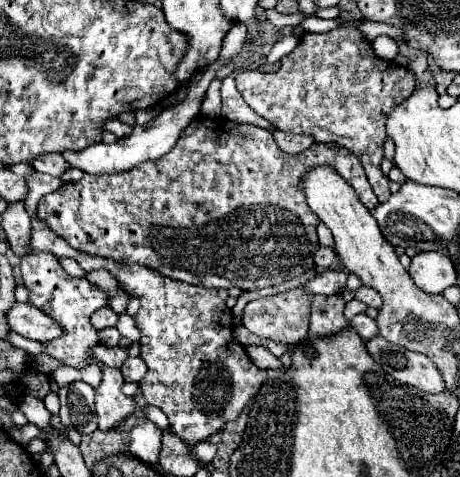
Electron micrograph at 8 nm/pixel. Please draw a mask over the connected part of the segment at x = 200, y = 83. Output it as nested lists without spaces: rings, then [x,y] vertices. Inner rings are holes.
[[[233,23],[233,27],[229,29],[229,33],[225,35],[223,39],[223,45],[221,45],[221,51],[219,51],[219,57],[211,63],[207,63],[203,69],[199,69],[187,83],[187,95],[185,99],[175,105],[175,107],[169,107],[169,109],[163,109],[153,121],[149,121],[147,125],[135,125],[131,135],[123,141],[117,141],[113,145],[105,145],[105,143],[95,143],[95,145],[89,145],[87,149],[83,151],[65,151],[63,157],[65,161],[71,165],[71,167],[77,167],[77,169],[83,169],[85,173],[93,173],[93,175],[99,175],[99,173],[121,173],[121,171],[127,171],[131,167],[135,167],[137,163],[141,161],[149,161],[149,159],[159,159],[163,157],[167,151],[171,151],[171,147],[177,143],[179,135],[185,131],[185,127],[199,115],[201,111],[201,103],[205,99],[205,91],[209,87],[209,83],[215,79],[217,71],[231,59],[235,59],[245,43],[247,43],[247,27],[243,23]]]

